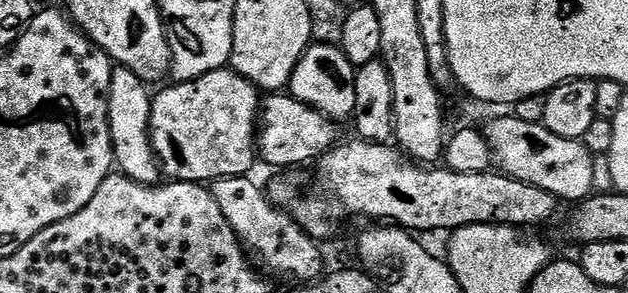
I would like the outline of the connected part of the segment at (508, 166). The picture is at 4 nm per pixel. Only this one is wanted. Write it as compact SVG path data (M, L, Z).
M512 114L491 121L483 128L483 135L493 149L496 167L505 175L519 178L519 182L527 182L531 186L539 186L539 190L555 194L562 202L580 202L594 195L593 156L581 141L559 138L559 134L551 134L544 123L523 122Z

